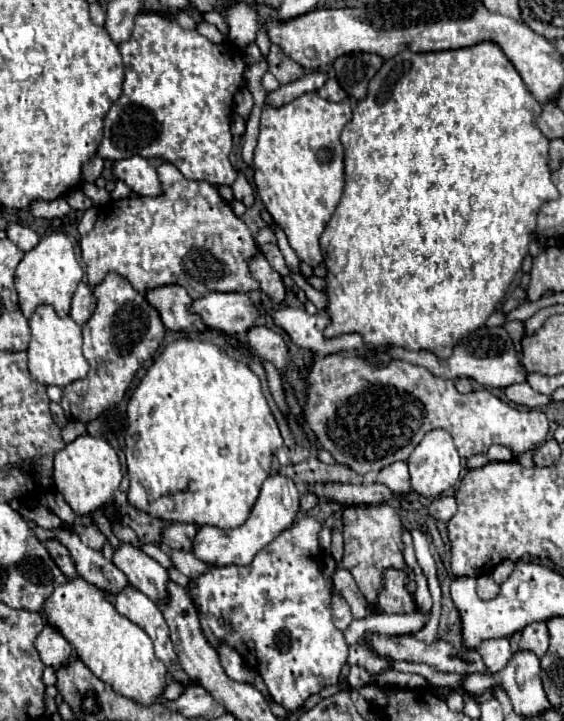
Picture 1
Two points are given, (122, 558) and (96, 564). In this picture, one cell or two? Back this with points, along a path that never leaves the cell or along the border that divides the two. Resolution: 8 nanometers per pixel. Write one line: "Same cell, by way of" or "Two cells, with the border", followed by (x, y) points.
Two cells, with the border (113, 561), (113, 564), (117, 566), (117, 568), (119, 568), (119, 570), (121, 570), (123, 574), (125, 574), (130, 585)

